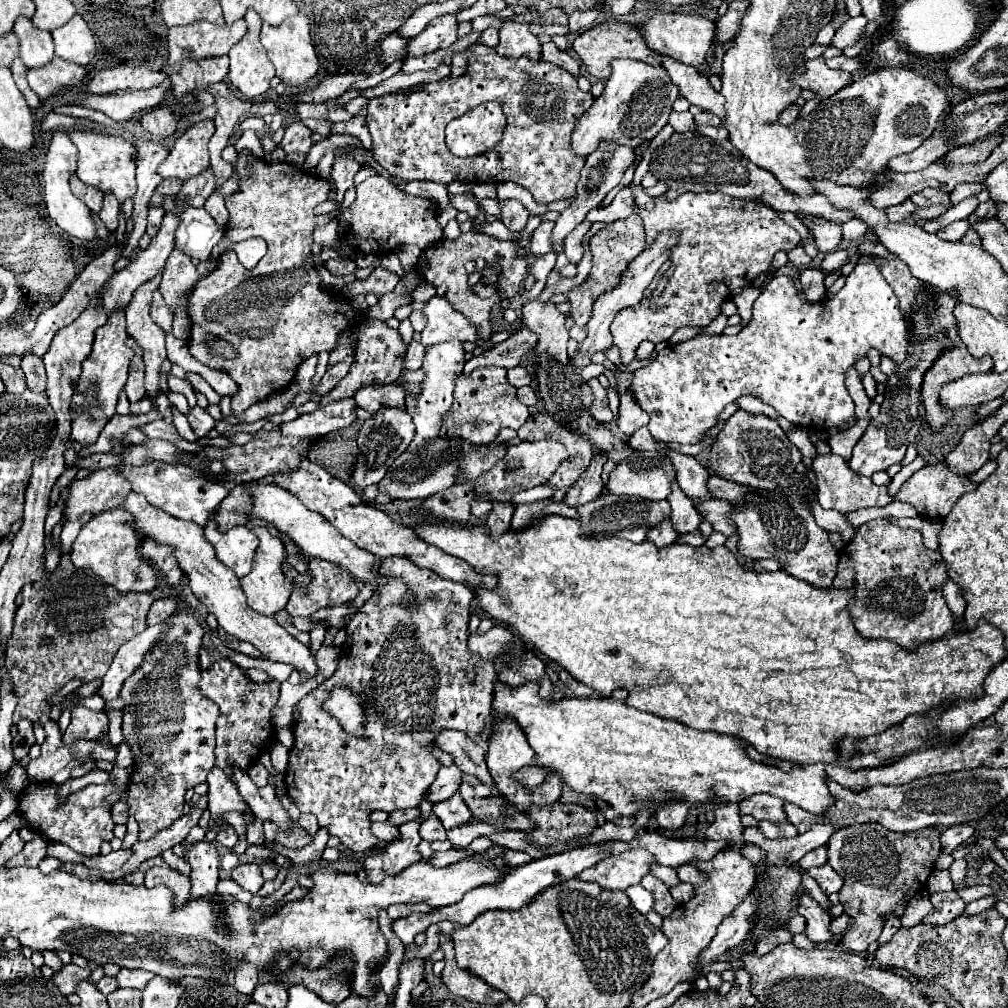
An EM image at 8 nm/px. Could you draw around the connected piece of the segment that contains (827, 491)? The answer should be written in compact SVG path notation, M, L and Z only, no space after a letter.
M835 454L820 455L814 459L814 475L818 479L818 493L816 499L822 507L826 509L836 509L840 513L850 513L862 507L884 507L888 503L892 503L888 489L884 487L876 487L872 483L871 478L858 475L853 472L846 460Z

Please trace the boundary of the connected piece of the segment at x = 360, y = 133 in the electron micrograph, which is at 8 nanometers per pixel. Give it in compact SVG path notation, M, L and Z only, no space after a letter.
M363 107L360 111L360 115L354 116L351 120L333 123L331 126L332 134L349 134L355 136L362 142L367 150L371 151L372 139L365 120L366 115L367 108Z

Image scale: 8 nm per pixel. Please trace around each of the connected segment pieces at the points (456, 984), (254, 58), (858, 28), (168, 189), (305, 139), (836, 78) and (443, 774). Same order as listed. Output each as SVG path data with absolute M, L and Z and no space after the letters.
M440 935L440 937L442 937L440 949L444 951L444 961L446 961L446 967L442 971L442 981L452 995L474 1001L474 1003L490 1005L490 1007L496 1007L496 1005L500 1005L502 1001L508 999L506 993L502 993L498 989L492 989L490 985L478 981L478 977L474 977L472 973L466 973L466 971L458 969L456 959L454 959L452 941L444 935Z
M250 9L246 13L246 23L248 23L248 33L246 37L230 49L230 73L228 79L230 83L244 95L244 99L260 99L274 77L274 67L270 65L266 57L266 49L260 43L260 29L262 29L262 19L258 13Z
M858 15L858 17L852 17L848 19L834 35L832 39L832 45L838 47L838 49L844 49L844 47L852 47L854 43L858 43L864 35L866 35L866 25L868 25L868 19L864 15Z
M170 179L170 181L162 181L162 183L158 185L158 189L156 189L152 201L150 201L150 207L152 207L152 205L162 205L164 195L174 197L174 193L178 193L180 187L182 187L182 183L180 183L180 181L174 181L174 179Z
M292 123L286 127L284 139L280 143L286 153L308 153L310 147L314 145L312 141L312 131L304 123Z
M820 57L820 59L808 61L806 71L802 75L794 77L794 83L798 83L802 89L810 89L812 93L816 93L820 97L830 97L830 95L838 93L842 87L850 85L852 79L854 79L852 73L828 69Z
M456 765L440 767L436 781L424 791L424 799L430 803L446 801L458 791L460 783L462 783L462 771Z

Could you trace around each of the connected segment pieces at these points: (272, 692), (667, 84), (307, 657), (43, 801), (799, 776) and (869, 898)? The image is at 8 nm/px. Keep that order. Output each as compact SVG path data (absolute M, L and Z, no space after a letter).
M222 657L202 673L200 689L220 707L220 721L216 725L216 765L228 775L232 773L228 761L234 761L242 771L248 771L250 763L254 763L272 741L270 715L278 703L279 684L255 683L245 675L242 668Z
M634 59L612 61L612 75L606 81L604 95L594 99L592 107L578 117L572 133L574 157L588 157L602 145L602 141L606 141L610 151L614 151L618 145L638 147L640 143L654 139L668 123L672 103L678 95L678 87L670 77L666 77L666 69Z
M130 493L124 499L124 509L134 513L134 529L138 529L138 535L152 537L152 539L156 539L162 545L176 547L178 565L184 569L184 573L188 573L192 593L198 597L200 603L204 603L208 607L210 613L216 615L218 625L228 635L232 635L238 641L252 643L262 653L262 657L268 659L268 661L288 663L296 671L304 671L308 675L308 679L318 675L316 657L310 653L308 647L304 647L300 641L296 641L276 619L262 617L260 613L254 613L246 605L246 595L242 593L238 577L234 577L234 573L230 569L226 569L226 565L222 565L216 559L216 551L206 541L206 537L202 533L202 527L198 527L198 525L194 525L190 521L178 521L176 517L170 517L168 513L162 513L162 509L150 505L138 493Z
M30 783L22 793L18 801L18 811L26 819L26 825L32 827L40 837L56 843L64 843L76 853L82 855L98 855L100 843L110 841L114 837L114 821L110 815L110 807L104 803L104 799L112 793L114 785L86 785L84 789L72 793L66 797L66 805L58 807L60 797L56 795L58 787L52 787L48 783Z
M496 681L492 701L492 715L512 717L534 749L532 763L528 763L524 769L512 775L528 789L540 787L546 779L544 773L556 771L570 789L602 799L604 803L608 803L620 815L626 817L636 817L640 811L646 809L646 805L666 801L686 801L690 805L708 805L708 803L720 805L720 803L740 803L756 793L770 793L814 815L826 813L836 801L826 785L824 763L782 771L766 761L754 761L746 753L746 745L738 737L696 731L682 725L680 721L662 719L626 705L628 691L624 687L616 689L610 697L588 697L588 699L564 697L560 701L542 699L538 695L538 689L540 685L536 681L518 687L510 687L506 683Z
M866 823L838 829L830 837L828 863L844 877L840 903L844 905L844 913L852 919L842 933L842 943L852 953L864 953L868 945L880 937L890 915L904 915L910 899L926 887L938 855L940 833L934 827L912 833L894 833L878 823Z

